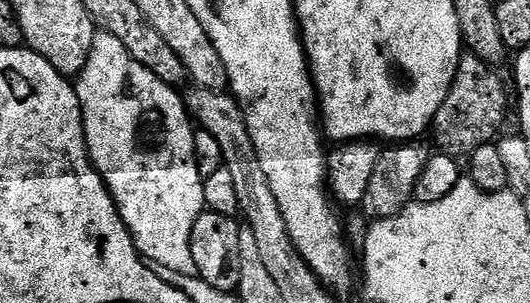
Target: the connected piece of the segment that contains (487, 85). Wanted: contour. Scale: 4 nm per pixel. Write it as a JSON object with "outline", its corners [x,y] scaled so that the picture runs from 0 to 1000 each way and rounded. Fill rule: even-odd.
{"outline":[[[872,182],[851,297],[828,350],[813,413],[834,505],[857,521],[883,521],[904,482],[925,472],[930,446],[953,409],[953,380],[964,370],[964,304],[953,294],[943,234],[913,211],[902,185]]]}

